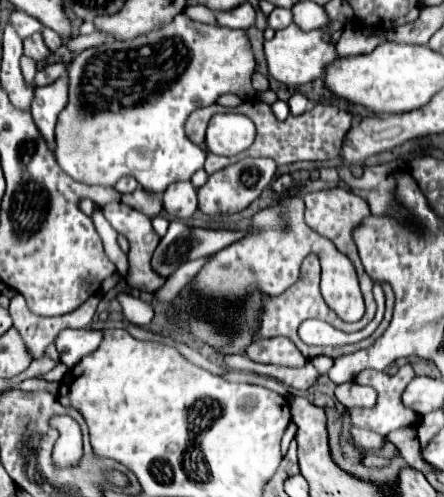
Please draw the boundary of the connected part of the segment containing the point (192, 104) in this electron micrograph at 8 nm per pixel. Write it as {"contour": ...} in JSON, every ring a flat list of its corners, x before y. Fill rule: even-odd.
{"contour":[[178,16,168,22,166,26,160,26,158,30,152,30,150,34,142,34,142,38,132,38,132,40,108,40,100,46,88,48,84,52,80,52,76,56,76,60,72,58,72,62,68,64,68,104,66,108,60,112,60,120,56,124,56,148,54,148,54,156,58,166,70,174,70,178,88,184,88,186,114,186,120,178,124,176,132,176,138,180,138,184,144,190,162,194,172,182,178,180,190,180,192,174,196,172,194,166,204,168,204,160,206,160,206,152,200,150,194,142,190,142,190,138,186,138,184,134,184,124,186,118,202,106,210,106,218,100,218,96,222,94,236,94,240,98,254,98,256,90,250,86,250,76,254,72,254,54,248,42,248,36,244,30,188,30,188,28,178,28]]}

